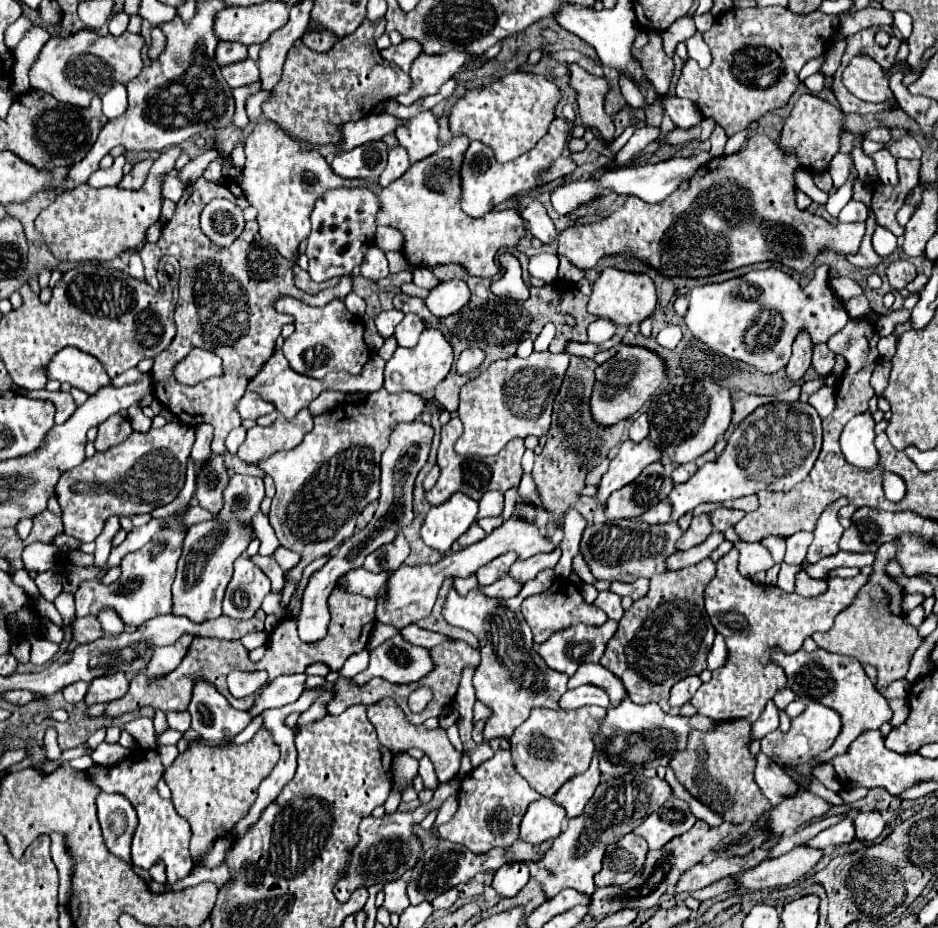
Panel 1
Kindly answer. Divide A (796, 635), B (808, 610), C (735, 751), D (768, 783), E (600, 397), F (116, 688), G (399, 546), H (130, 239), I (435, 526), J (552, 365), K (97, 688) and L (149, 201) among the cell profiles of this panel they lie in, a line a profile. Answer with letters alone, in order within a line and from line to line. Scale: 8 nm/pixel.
A B
C
D
E
F K
G
H L
I
J

